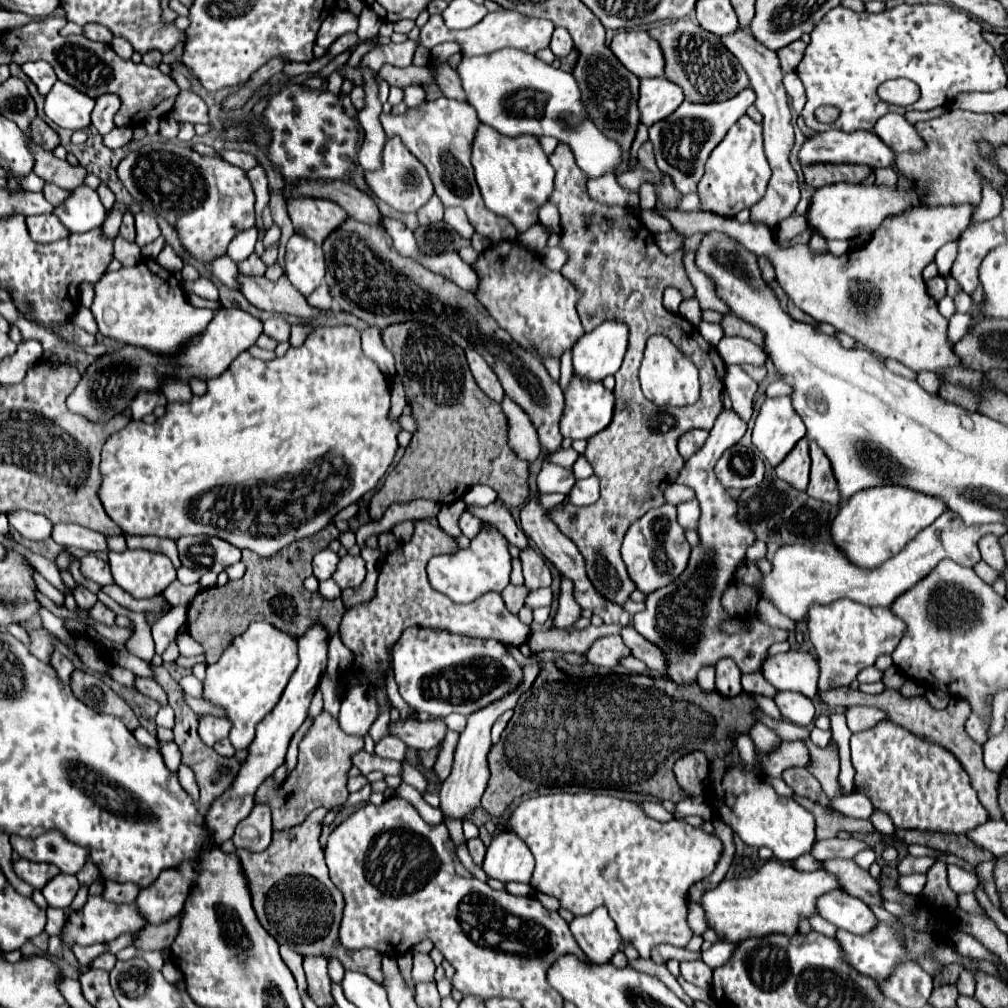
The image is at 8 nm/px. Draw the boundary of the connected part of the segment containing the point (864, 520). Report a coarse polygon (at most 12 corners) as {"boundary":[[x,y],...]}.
{"boundary":[[908,487],[840,507],[834,543],[858,567],[900,553],[948,507]]}

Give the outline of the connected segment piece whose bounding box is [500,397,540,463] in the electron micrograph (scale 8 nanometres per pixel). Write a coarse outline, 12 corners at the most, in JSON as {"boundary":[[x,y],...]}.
{"boundary":[[508,397],[500,407],[510,421],[508,443],[528,463],[540,443],[528,415]]}

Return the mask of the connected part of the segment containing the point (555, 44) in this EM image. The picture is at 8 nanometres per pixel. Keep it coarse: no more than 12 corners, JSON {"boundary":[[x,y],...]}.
{"boundary":[[564,27],[554,29],[550,49],[556,57],[566,57],[574,49]]}

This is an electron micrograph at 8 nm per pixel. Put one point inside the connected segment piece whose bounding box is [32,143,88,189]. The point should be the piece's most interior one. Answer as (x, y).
(53, 170)

